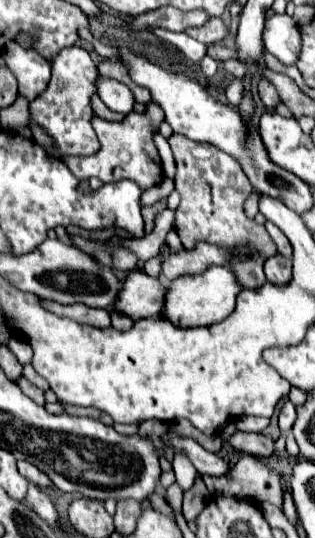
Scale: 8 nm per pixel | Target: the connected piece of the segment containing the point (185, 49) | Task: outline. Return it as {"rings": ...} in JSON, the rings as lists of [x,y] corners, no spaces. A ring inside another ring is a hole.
{"rings":[[[150,28],[149,31],[160,40],[168,41],[178,47],[193,63],[199,62],[206,54],[207,47],[186,33],[175,33],[162,28]]]}

